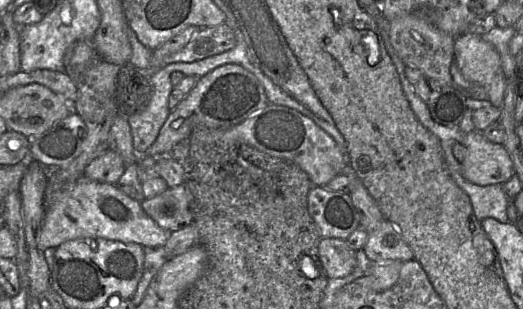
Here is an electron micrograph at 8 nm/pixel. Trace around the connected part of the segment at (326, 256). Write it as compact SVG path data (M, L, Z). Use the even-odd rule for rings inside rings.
M323 238L319 243L321 264L329 279L341 278L351 274L357 264L357 251L347 240Z

